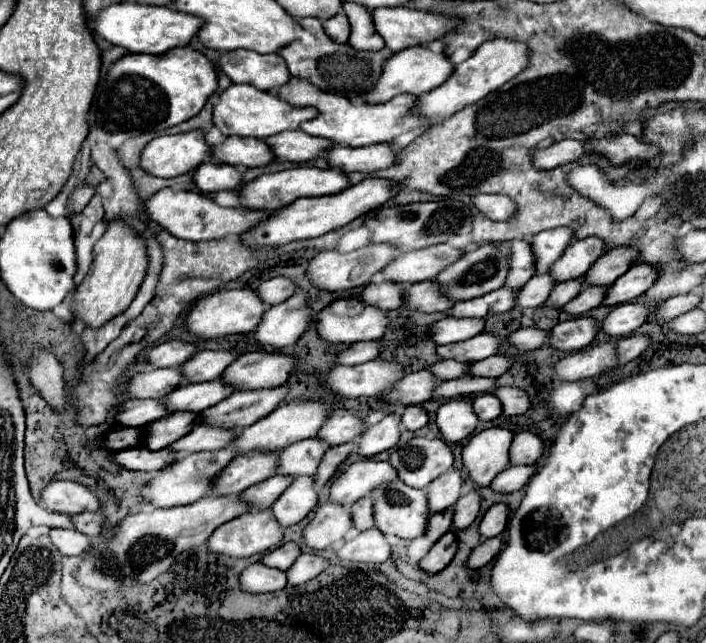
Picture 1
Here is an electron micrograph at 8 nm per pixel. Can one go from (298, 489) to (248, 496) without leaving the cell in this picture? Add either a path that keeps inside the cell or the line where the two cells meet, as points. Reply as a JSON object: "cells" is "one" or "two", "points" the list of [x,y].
{"cells":"two","points":[[270,509],[273,502],[287,489],[288,483],[292,481],[292,477]]}

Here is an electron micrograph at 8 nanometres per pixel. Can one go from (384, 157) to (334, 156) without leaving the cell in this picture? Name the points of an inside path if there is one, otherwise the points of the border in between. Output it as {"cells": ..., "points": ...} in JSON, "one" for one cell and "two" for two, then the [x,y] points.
{"cells":"one","points":[[354,159]]}

